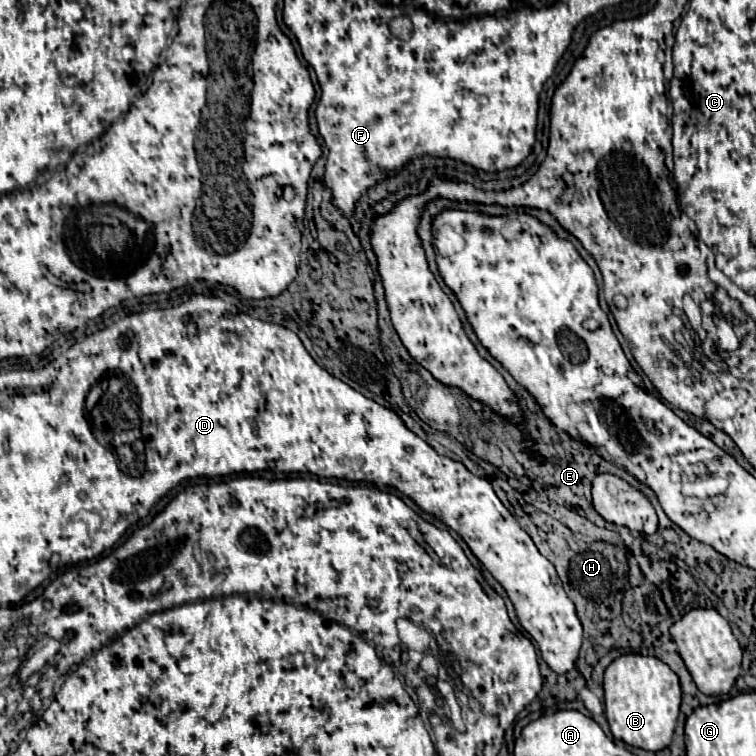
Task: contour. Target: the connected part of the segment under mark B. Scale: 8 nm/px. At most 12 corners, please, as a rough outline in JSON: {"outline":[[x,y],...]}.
{"outline":[[657,657],[605,669],[605,717],[617,741],[669,747],[679,677]]}

